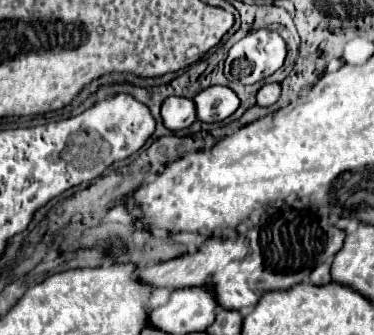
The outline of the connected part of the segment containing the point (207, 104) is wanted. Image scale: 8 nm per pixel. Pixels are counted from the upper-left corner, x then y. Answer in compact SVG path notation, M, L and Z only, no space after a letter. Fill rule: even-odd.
M209 86L193 98L201 122L223 122L239 108L237 94L227 86Z

